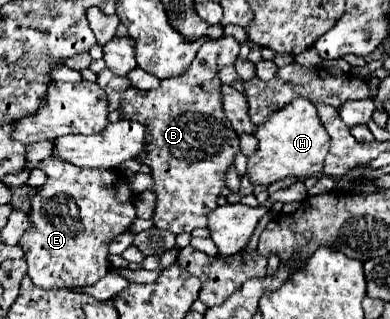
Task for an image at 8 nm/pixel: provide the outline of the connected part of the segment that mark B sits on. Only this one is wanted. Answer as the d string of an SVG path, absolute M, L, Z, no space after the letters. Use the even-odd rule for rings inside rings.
M230 36L204 42L184 74L180 74L178 78L160 80L158 90L128 88L120 98L120 106L118 106L120 118L140 122L146 126L146 130L150 130L150 146L146 146L146 150L138 154L136 160L140 164L150 166L150 176L154 180L152 192L156 194L156 208L154 208L152 222L156 228L170 230L174 234L192 232L194 228L206 228L208 212L212 212L218 206L216 200L224 186L224 174L228 166L232 166L234 156L240 152L238 134L234 132L234 128L230 126L222 110L222 102L220 102L222 84L218 78L218 70L226 64L234 64L238 52L240 52L240 46Z

